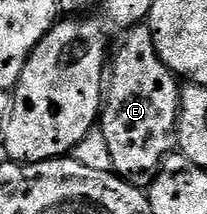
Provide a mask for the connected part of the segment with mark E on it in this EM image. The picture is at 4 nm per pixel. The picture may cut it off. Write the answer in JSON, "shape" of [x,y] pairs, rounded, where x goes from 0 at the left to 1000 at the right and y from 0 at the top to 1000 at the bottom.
{"shape":[[[671,117],[604,150],[522,276],[522,383],[483,542],[483,607],[522,659],[546,804],[604,855],[720,879],[802,729],[855,692],[874,449],[865,355],[773,285],[720,121]]]}

